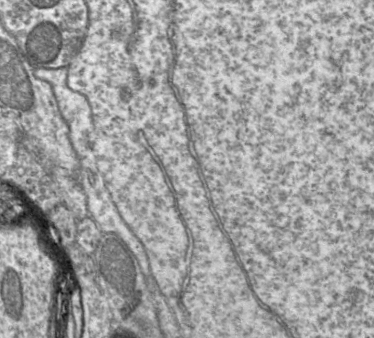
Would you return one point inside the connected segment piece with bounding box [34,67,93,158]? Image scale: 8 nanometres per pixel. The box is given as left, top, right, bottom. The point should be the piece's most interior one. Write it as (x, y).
(74, 107)

